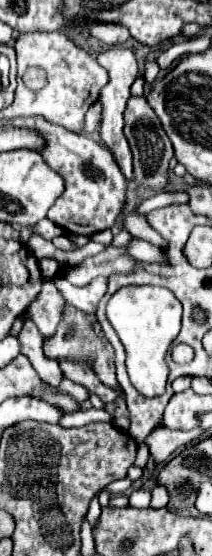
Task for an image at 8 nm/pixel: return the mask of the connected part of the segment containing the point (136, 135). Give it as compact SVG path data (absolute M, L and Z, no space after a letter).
M131 97L125 109L125 137L133 151L133 173L135 181L147 187L165 187L167 185L167 165L173 157L171 141L167 139L159 117L149 107L145 97Z

